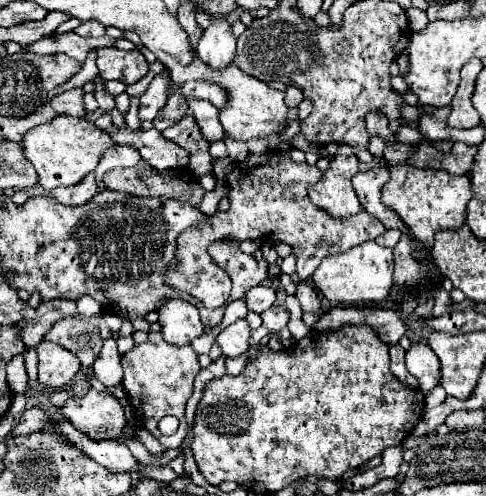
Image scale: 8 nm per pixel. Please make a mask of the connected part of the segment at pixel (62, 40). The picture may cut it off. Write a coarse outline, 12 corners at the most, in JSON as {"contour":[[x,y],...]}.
{"contour":[[77,33],[45,37],[22,50],[41,55],[65,53],[79,63],[95,49],[111,47],[115,39],[79,37]]}

